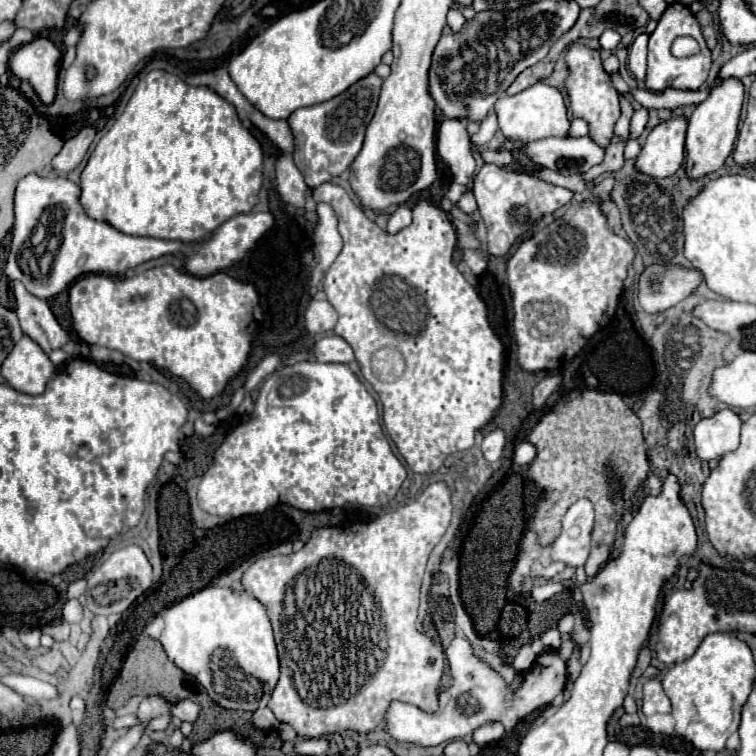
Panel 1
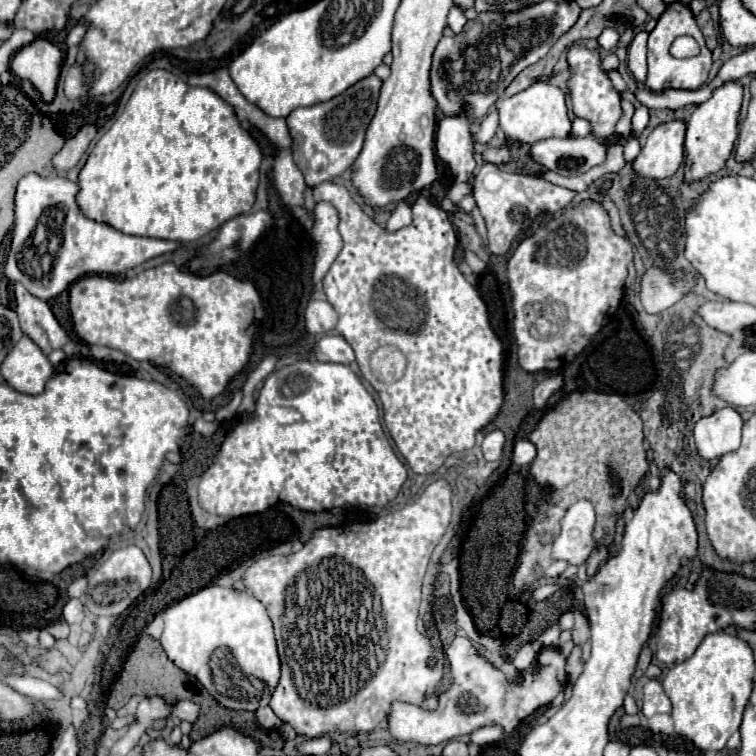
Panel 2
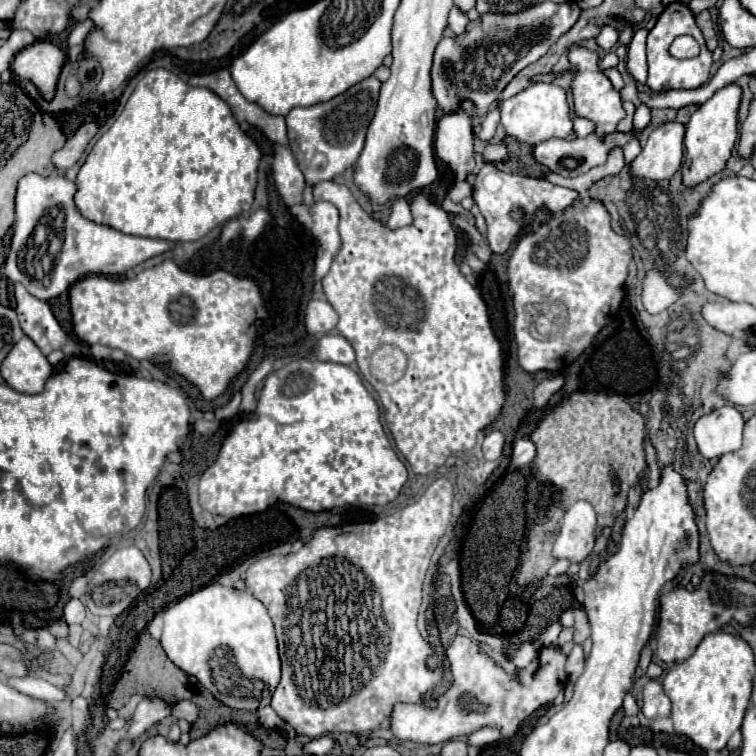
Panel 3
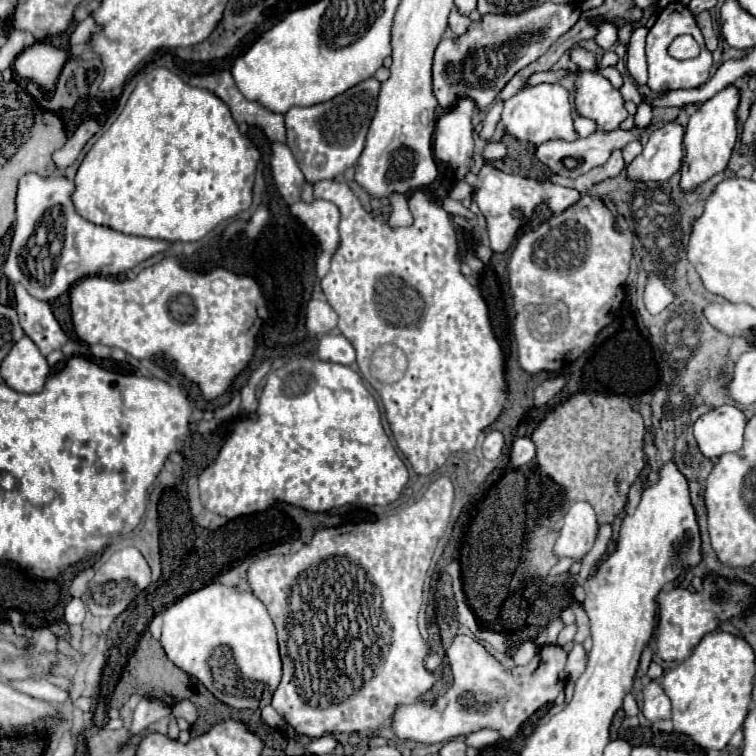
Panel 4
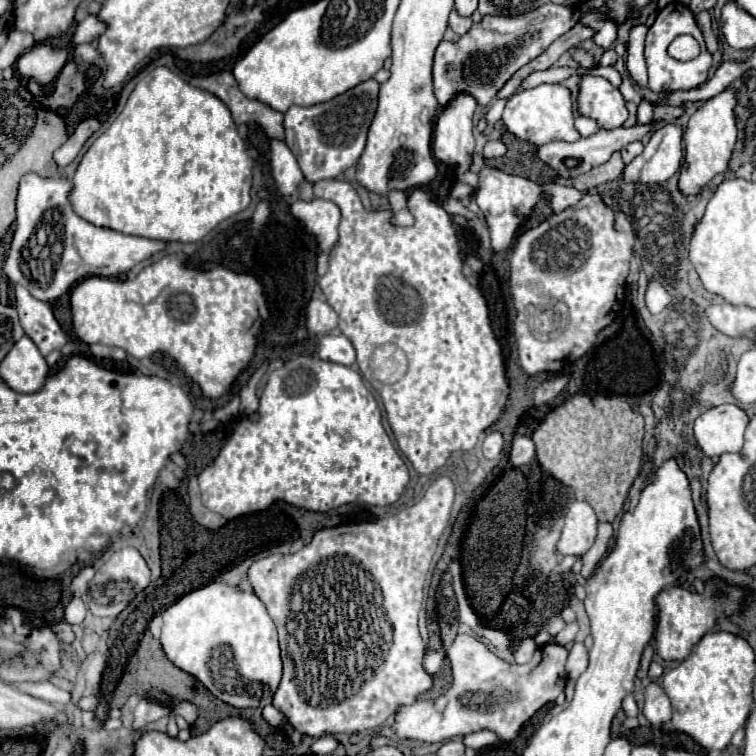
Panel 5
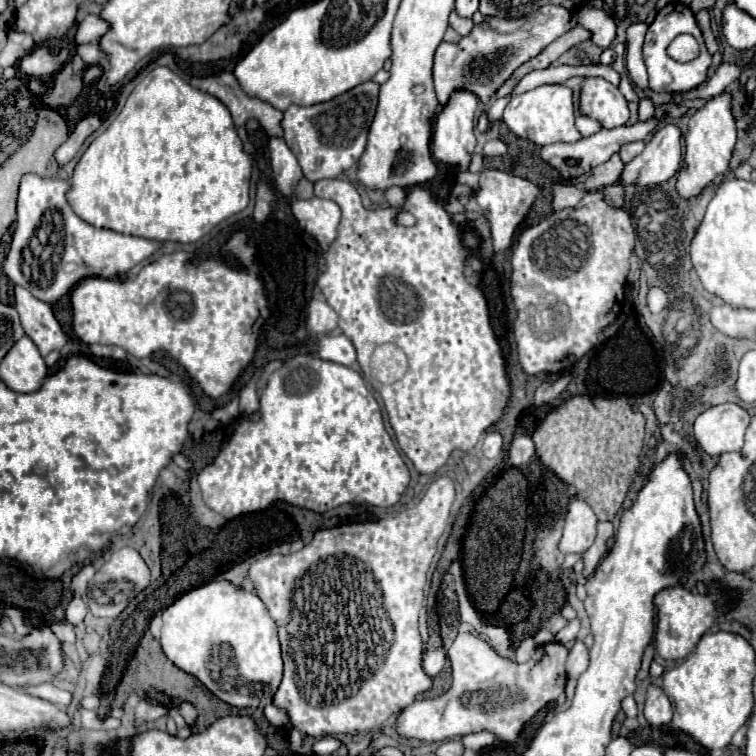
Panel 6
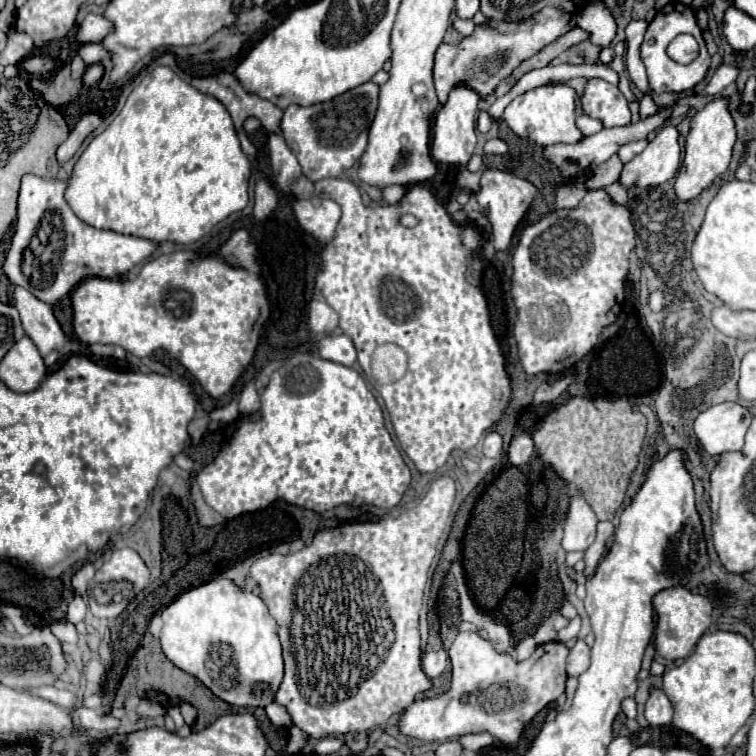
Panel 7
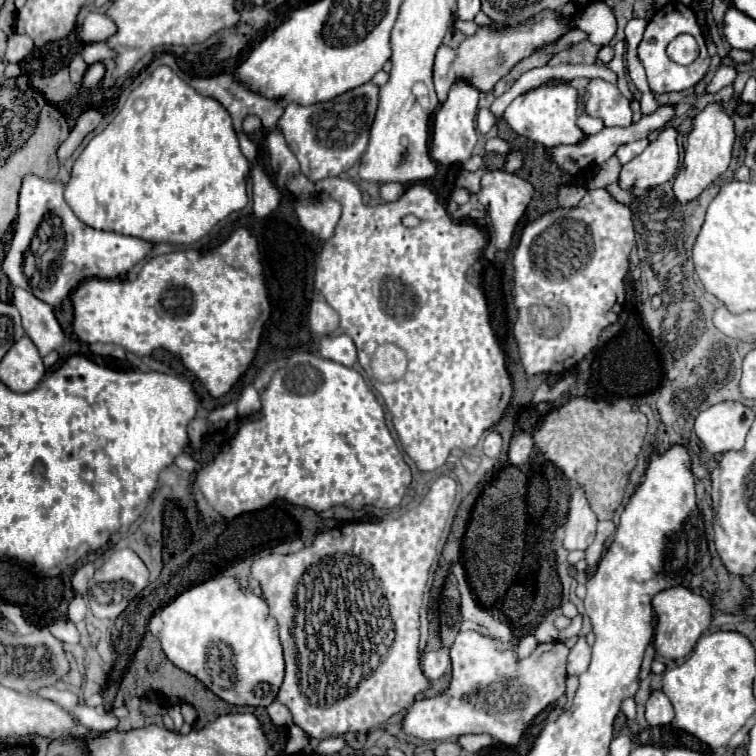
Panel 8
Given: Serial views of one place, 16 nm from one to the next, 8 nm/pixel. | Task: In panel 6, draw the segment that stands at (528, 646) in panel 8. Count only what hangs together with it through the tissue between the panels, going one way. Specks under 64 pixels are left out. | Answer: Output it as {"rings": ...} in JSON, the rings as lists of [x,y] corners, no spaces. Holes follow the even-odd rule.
{"rings":[[[526,636],[526,638],[518,644],[518,648],[516,648],[516,660],[518,660],[518,662],[528,660],[528,658],[532,656],[534,650],[536,650],[536,642],[534,642],[534,638],[532,638],[532,636]]]}

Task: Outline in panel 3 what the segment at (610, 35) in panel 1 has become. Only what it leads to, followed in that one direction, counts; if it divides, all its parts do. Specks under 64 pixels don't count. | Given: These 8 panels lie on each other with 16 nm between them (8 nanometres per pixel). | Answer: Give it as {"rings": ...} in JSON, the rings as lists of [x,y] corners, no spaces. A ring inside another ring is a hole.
{"rings":[[[604,26],[604,28],[600,28],[600,34],[596,36],[596,42],[598,42],[598,46],[602,46],[606,52],[608,50],[612,50],[614,48],[614,44],[618,42],[618,32],[616,32],[616,28],[612,28],[612,26]]]}

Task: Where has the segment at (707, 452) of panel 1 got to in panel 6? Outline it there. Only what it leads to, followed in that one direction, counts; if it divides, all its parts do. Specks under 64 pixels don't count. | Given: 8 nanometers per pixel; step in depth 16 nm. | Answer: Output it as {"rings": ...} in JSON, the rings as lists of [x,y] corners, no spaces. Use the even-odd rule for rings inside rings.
{"rings":[[[734,402],[718,404],[702,412],[694,422],[694,436],[710,456],[736,452],[744,446],[744,432],[750,426],[746,408]]]}

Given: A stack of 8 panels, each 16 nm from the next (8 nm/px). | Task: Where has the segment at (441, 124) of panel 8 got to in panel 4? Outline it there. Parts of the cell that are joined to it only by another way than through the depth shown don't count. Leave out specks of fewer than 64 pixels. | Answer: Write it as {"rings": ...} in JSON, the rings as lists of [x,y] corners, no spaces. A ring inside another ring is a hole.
{"rings":[[[458,96],[456,102],[442,112],[434,130],[434,156],[450,164],[458,178],[470,172],[474,160],[474,110],[476,102],[468,96]]]}

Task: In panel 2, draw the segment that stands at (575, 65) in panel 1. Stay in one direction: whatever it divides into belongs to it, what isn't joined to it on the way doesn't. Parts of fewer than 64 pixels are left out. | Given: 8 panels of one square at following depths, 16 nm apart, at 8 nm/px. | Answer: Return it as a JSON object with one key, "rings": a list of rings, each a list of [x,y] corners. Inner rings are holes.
{"rings":[[[574,44],[570,50],[568,50],[568,62],[570,62],[570,72],[572,72],[572,78],[570,78],[570,94],[572,94],[572,112],[580,118],[586,118],[592,122],[592,134],[600,140],[606,140],[618,120],[624,116],[624,110],[620,106],[620,92],[612,86],[610,78],[604,74],[604,70],[600,68],[600,56],[596,50],[588,50],[584,46],[578,46]]]}

